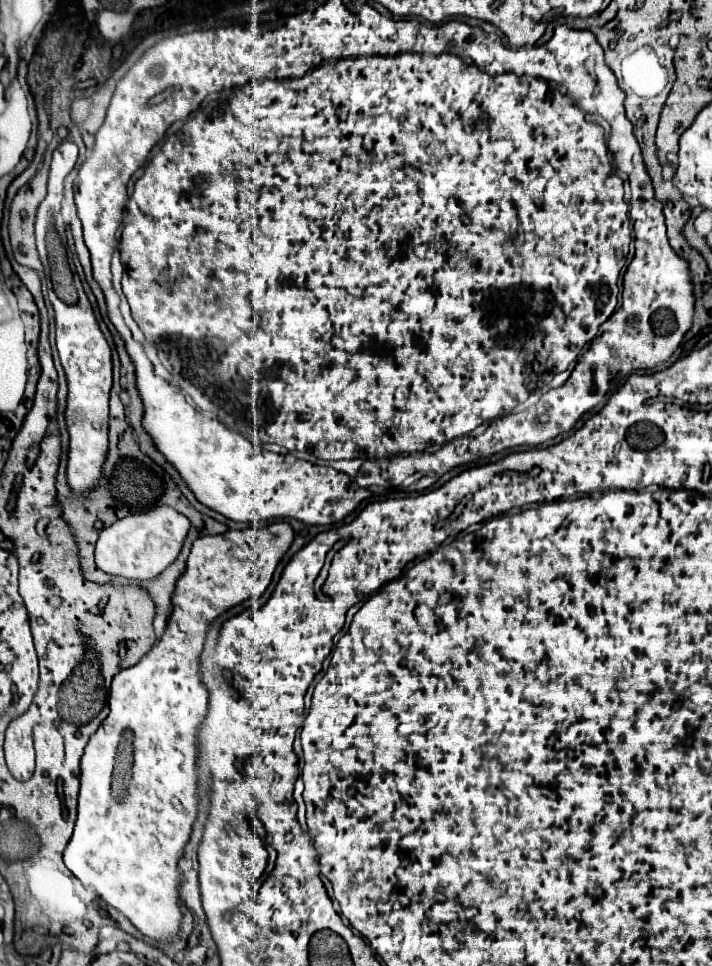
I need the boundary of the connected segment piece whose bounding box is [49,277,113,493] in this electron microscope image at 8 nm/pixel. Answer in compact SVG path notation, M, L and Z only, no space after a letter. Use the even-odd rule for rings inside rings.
M75 277L79 301L75 305L63 303L55 293L49 293L49 301L55 309L55 323L57 323L57 351L67 383L67 427L69 427L69 465L67 465L67 481L75 493L85 493L87 489L95 487L101 465L107 453L107 419L109 419L109 391L111 391L111 347L105 335L99 329L95 319L93 307L81 287L81 281ZM79 413L83 419L79 421Z

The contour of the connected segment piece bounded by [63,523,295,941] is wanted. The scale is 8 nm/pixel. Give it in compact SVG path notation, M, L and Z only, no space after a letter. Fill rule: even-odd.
M289 523L247 527L223 535L195 539L187 571L177 581L173 611L159 643L133 667L115 675L109 695L109 717L89 739L81 759L81 791L75 833L65 849L65 865L85 885L95 889L111 907L119 909L143 935L157 941L171 941L179 929L181 911L177 905L177 861L189 839L197 815L195 759L197 727L207 713L207 689L199 677L199 655L205 629L227 609L245 599L259 599L271 583L273 571L293 543Z

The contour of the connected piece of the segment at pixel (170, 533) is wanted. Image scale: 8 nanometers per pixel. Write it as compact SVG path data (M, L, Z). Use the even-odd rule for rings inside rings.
M157 507L149 513L125 517L101 531L95 549L95 563L99 569L111 575L123 575L129 579L151 579L177 559L187 531L189 519L171 507Z

